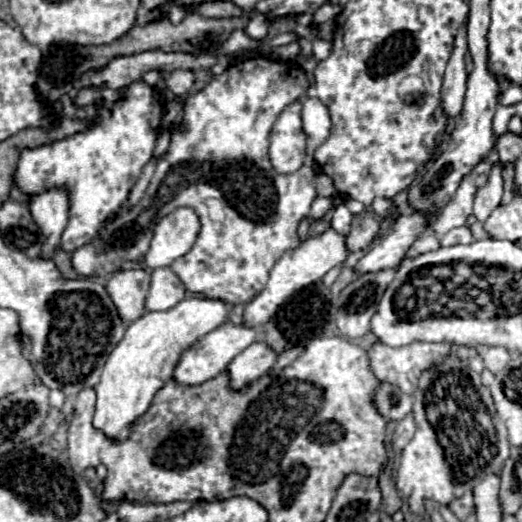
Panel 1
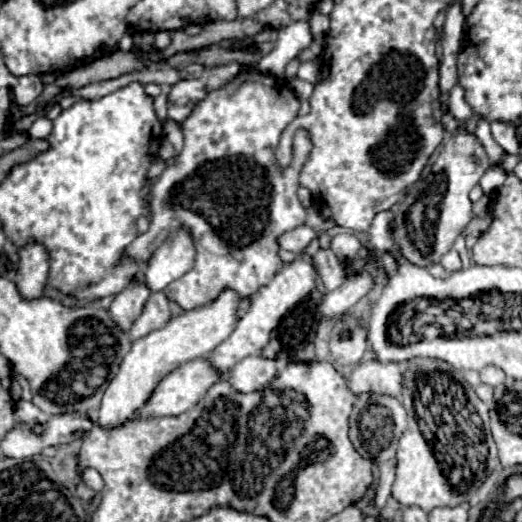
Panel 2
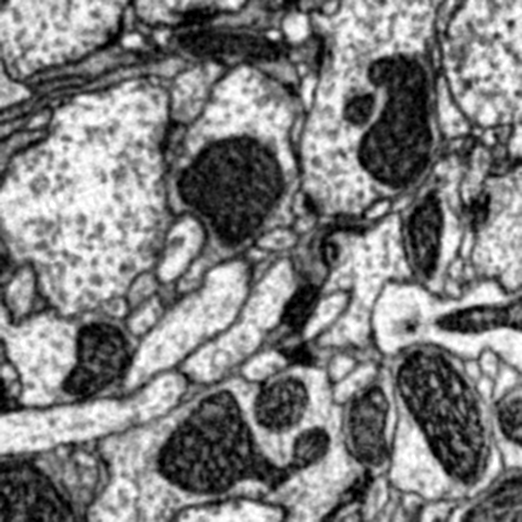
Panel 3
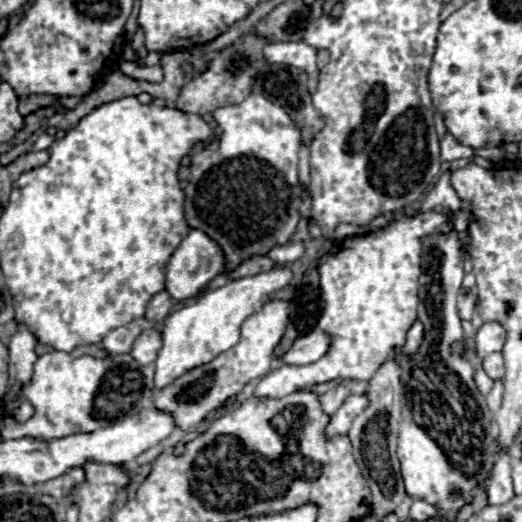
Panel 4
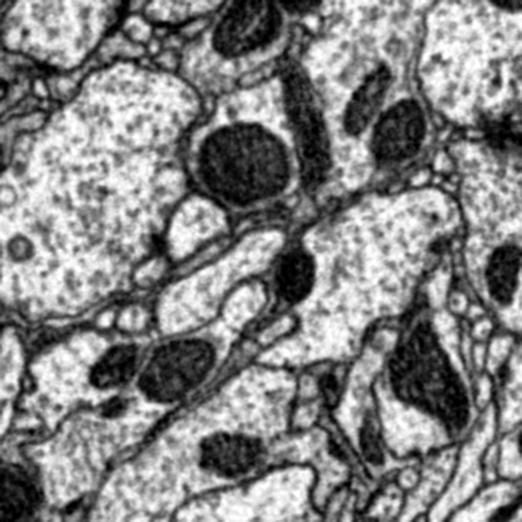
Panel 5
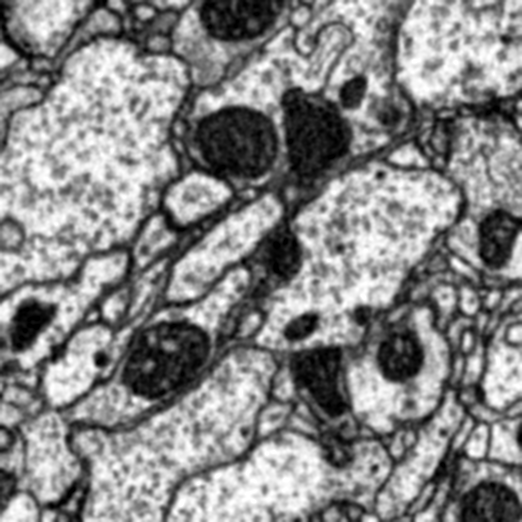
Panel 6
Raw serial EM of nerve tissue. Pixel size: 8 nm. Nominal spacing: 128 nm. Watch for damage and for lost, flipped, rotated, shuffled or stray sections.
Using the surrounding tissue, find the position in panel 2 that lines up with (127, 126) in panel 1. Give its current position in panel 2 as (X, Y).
(118, 152)

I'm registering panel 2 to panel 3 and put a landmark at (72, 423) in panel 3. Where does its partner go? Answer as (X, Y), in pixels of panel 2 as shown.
(72, 423)

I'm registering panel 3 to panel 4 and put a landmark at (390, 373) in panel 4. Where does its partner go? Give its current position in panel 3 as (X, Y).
(381, 351)

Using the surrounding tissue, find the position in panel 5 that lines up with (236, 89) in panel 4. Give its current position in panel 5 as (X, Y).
(235, 63)

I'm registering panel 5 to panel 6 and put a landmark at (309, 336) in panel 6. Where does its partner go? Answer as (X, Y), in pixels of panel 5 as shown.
(318, 352)

